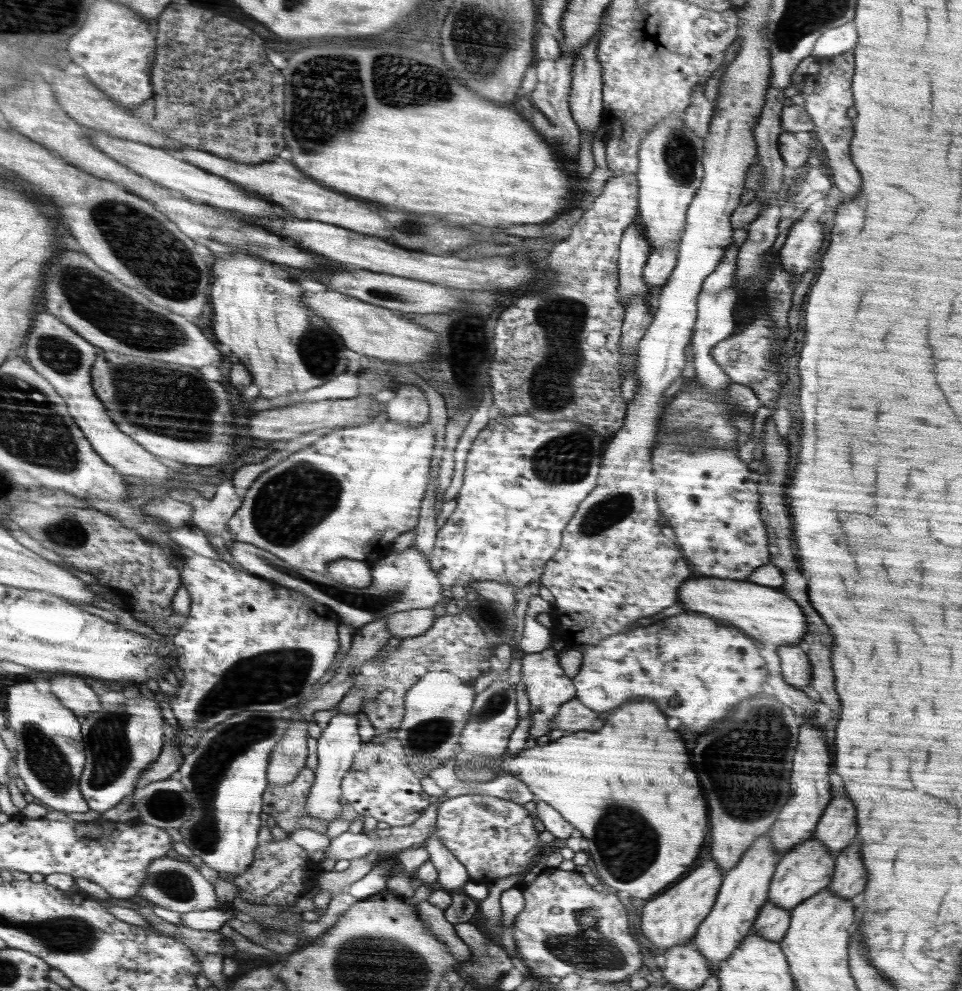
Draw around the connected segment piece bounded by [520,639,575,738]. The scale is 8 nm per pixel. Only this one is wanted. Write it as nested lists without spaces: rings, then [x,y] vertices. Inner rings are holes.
[[[554,639],[554,643],[542,652],[520,655],[522,664],[521,682],[532,714],[532,725],[530,725],[530,736],[528,738],[540,738],[540,736],[548,734],[552,730],[550,721],[558,715],[560,706],[564,702],[575,698],[575,687],[572,680],[564,675],[564,670],[559,664],[559,656],[556,654],[556,648],[558,647],[560,646],[557,644],[557,639]]]

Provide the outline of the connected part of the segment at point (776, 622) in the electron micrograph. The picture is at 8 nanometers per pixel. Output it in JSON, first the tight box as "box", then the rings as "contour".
{"box":[678,578,806,646],"contour":[[[700,578],[688,580],[678,590],[678,602],[692,612],[702,612],[714,618],[728,620],[730,624],[742,628],[748,636],[766,640],[776,646],[798,644],[806,634],[806,618],[802,608],[788,596],[776,592],[768,586],[758,586],[750,582],[724,582],[720,578]]]}

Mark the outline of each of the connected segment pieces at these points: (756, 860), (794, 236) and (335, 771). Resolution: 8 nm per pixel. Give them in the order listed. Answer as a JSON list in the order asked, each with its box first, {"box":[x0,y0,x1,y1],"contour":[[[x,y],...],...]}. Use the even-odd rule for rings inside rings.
[{"box":[692,833,777,966],"contour":[[[768,833],[758,836],[734,868],[723,875],[722,884],[711,911],[698,926],[692,941],[701,956],[718,966],[724,962],[752,931],[754,921],[762,906],[768,902],[768,891],[777,865],[777,855]]]},{"box":[777,210,822,284],"contour":[[[807,210],[804,216],[793,224],[788,232],[788,238],[777,254],[779,267],[788,272],[797,284],[811,263],[810,259],[822,244],[821,220]]]},{"box":[306,713,362,824],"contour":[[[338,713],[328,722],[328,726],[318,738],[318,766],[315,770],[315,781],[310,788],[310,794],[308,794],[306,802],[306,813],[311,818],[327,822],[327,824],[339,818],[342,809],[340,783],[342,783],[342,777],[346,775],[346,771],[352,768],[355,754],[362,744],[357,728],[357,714]]]}]

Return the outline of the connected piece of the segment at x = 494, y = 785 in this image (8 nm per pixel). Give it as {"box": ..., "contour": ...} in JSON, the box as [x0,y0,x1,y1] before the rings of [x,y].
{"box":[437,773,532,806],"contour":[[[512,773],[499,774],[494,780],[488,782],[476,782],[474,784],[464,784],[459,781],[454,788],[450,788],[444,796],[438,798],[437,804],[446,801],[447,798],[462,796],[463,794],[486,794],[502,800],[514,802],[523,806],[526,802],[532,800],[532,791],[518,777],[514,777]]]}

